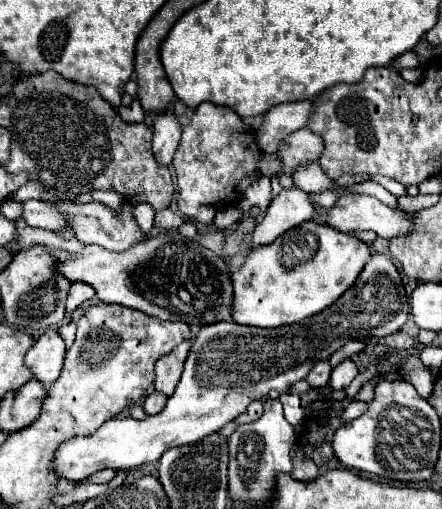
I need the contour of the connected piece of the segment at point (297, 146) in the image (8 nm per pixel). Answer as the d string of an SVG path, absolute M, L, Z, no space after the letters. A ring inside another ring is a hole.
M299 129L287 135L277 157L283 161L283 173L293 175L295 167L303 161L317 161L323 151L323 139L311 129Z

